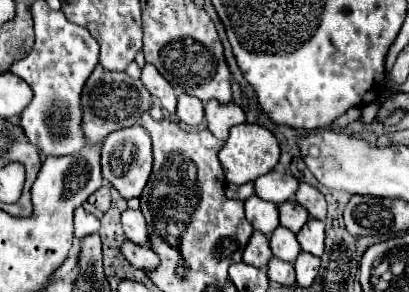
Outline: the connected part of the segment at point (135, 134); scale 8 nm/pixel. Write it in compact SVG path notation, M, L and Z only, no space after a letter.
M128 127L124 131L116 131L104 139L102 145L102 175L104 179L124 197L124 199L134 199L140 197L148 177L152 171L152 145L150 145L150 135L140 127Z

